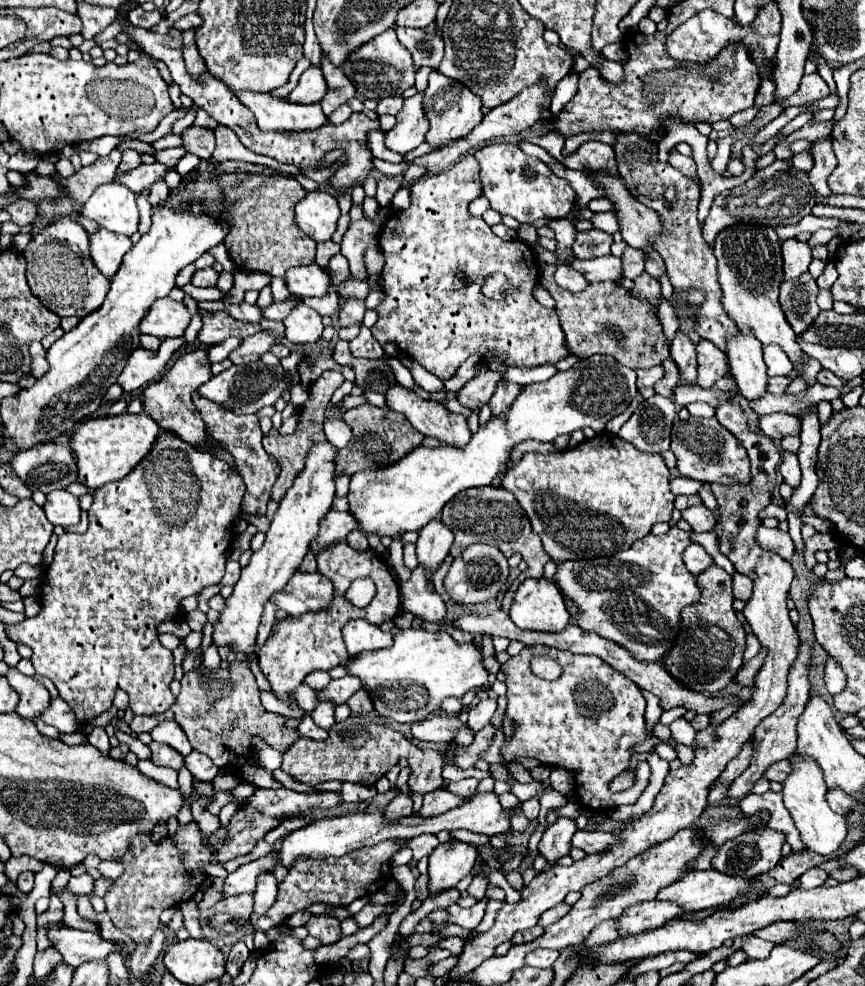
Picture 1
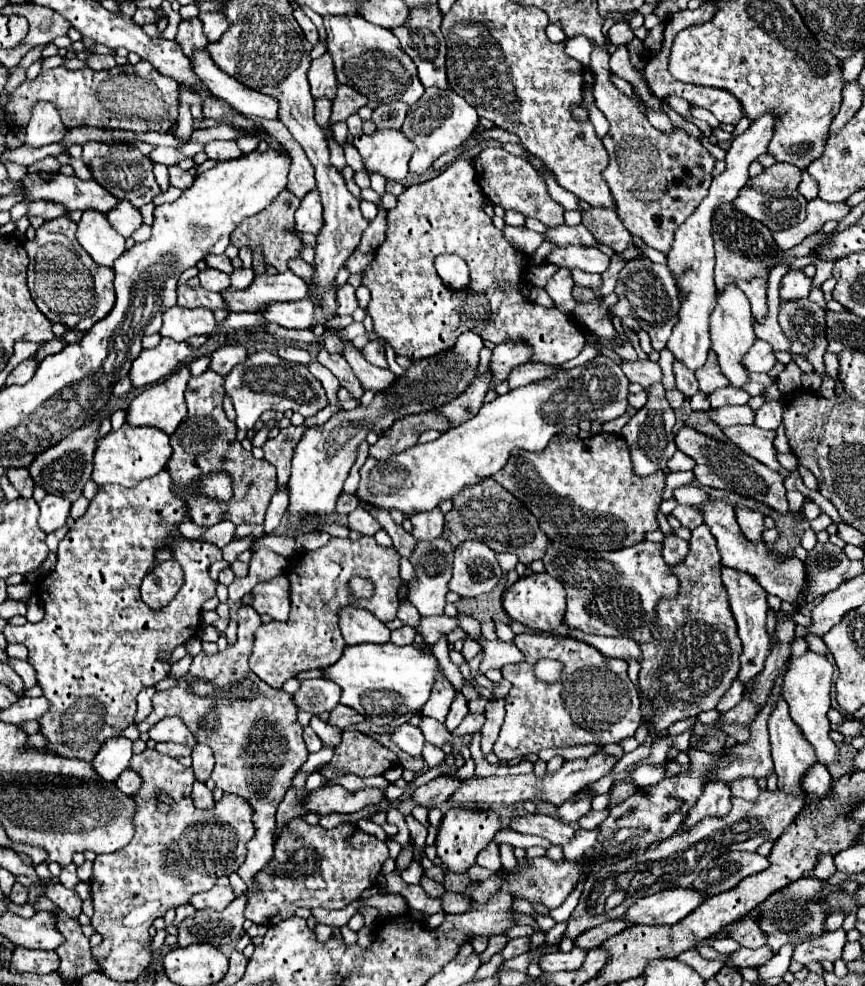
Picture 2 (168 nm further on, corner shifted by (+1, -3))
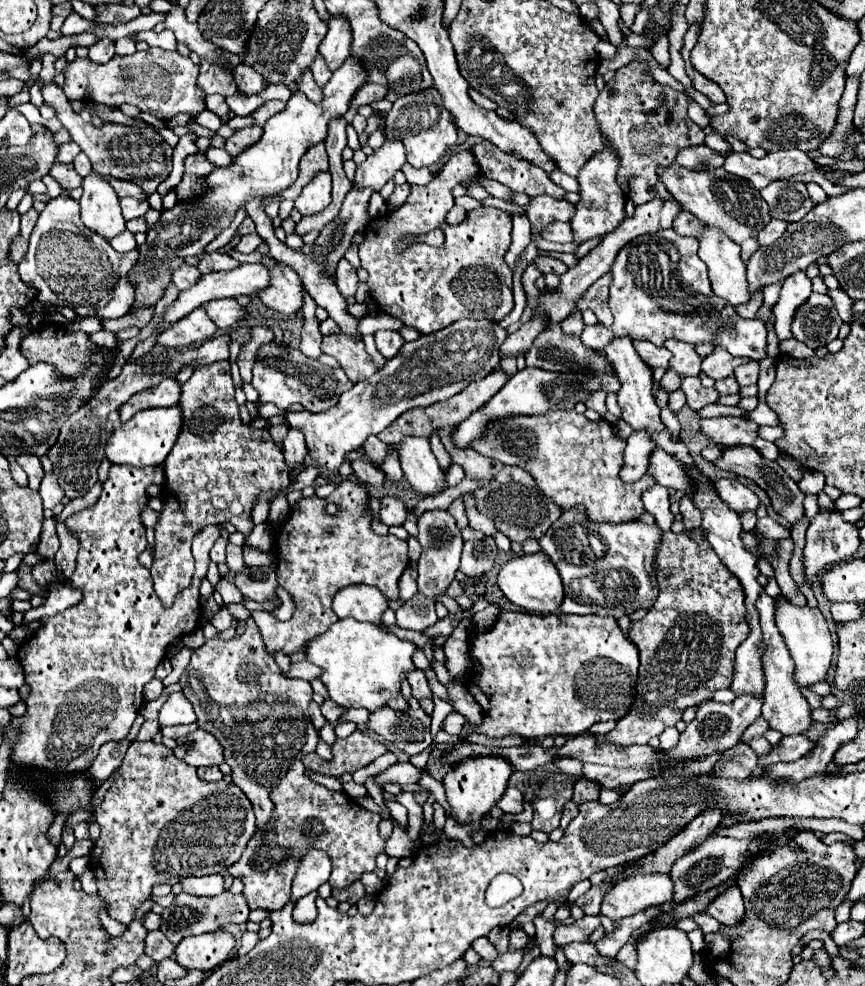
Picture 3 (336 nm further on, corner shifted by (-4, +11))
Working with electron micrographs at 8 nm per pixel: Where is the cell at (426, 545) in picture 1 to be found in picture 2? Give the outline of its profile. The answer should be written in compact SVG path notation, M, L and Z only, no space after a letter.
M439 506L429 512L417 512L411 516L411 524L413 524L413 536L417 540L437 538L443 532L443 512Z

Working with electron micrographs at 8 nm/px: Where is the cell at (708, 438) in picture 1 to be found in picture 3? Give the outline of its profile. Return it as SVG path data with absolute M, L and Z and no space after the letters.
M748 446L748 448L724 448L722 450L722 456L718 460L714 460L714 466L718 466L720 470L728 470L728 472L734 472L738 476L746 476L750 478L752 482L756 482L772 500L772 506L774 510L786 518L790 524L798 522L800 518L804 518L804 508L802 508L802 500L804 500L804 494L800 492L798 484L782 470L782 466L774 460L768 460L764 458L754 446Z

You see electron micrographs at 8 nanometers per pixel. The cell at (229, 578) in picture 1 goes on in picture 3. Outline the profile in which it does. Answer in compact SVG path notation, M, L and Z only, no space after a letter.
M218 538L214 548L210 550L210 558L216 562L216 564L224 564L226 562L226 546L228 546L228 538Z

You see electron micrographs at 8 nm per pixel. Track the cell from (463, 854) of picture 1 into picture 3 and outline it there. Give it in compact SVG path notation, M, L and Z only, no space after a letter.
M478 756L478 758L466 758L460 762L454 770L450 770L444 778L446 798L450 804L450 816L458 824L480 824L490 810L498 804L498 800L504 796L504 790L508 786L508 778L512 774L512 768L506 760L494 758L494 756Z

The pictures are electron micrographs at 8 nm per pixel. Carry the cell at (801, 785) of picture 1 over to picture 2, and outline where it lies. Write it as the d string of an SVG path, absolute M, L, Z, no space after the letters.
M779 698L775 702L773 712L769 716L769 736L771 736L771 756L773 756L773 762L775 762L779 788L793 792L793 794L803 792L799 778L803 778L803 774L813 766L813 762L817 762L817 758L815 758L815 750L813 750L811 742L807 742L807 738L803 736L799 726L795 726L795 722L791 720L789 706L783 698Z

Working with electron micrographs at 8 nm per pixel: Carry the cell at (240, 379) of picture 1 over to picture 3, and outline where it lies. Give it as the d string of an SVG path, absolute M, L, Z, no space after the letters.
M274 340L258 348L252 374L254 374L252 386L256 388L260 396L260 400L254 404L256 408L272 402L282 410L288 410L288 406L298 402L310 412L320 412L320 410L328 410L330 406L334 406L338 396L346 392L348 388L352 388L352 382L346 378L342 368L324 366L322 362L304 356L298 348L288 348Z

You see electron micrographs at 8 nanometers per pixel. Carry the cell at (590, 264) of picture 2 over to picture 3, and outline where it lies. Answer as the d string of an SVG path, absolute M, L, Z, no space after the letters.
M554 222L548 228L542 230L544 240L556 242L556 244L564 244L564 242L572 242L572 226L564 224L564 222Z

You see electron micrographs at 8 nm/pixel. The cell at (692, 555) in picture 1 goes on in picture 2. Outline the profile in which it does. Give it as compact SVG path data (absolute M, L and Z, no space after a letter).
M673 532L665 536L663 540L663 560L669 564L679 562L679 558L683 558L683 554L687 554L687 540L677 538Z

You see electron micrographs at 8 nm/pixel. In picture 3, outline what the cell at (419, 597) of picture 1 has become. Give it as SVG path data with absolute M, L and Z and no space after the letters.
M424 512L418 518L418 542L422 546L422 554L418 560L418 592L438 602L438 598L446 594L460 566L460 552L462 552L460 530L448 512Z

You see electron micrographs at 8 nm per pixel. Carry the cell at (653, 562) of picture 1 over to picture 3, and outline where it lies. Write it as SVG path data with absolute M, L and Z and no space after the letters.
M580 508L562 516L538 540L542 552L550 556L564 582L564 614L598 614L622 618L634 610L650 608L658 596L656 550L660 550L662 530L656 524L634 520L632 524L594 524Z

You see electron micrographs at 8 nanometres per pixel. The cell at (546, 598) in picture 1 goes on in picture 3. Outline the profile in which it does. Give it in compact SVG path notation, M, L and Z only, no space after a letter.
M536 552L530 556L514 556L512 560L508 560L498 574L498 586L512 604L536 614L552 614L560 608L564 600L564 586L560 574L556 572L556 566L548 560L548 556L544 556L544 552Z

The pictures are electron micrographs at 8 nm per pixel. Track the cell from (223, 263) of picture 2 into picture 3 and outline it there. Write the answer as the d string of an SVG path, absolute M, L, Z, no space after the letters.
M248 234L248 236L242 236L242 240L234 246L236 252L242 252L242 254L250 254L256 250L256 246L262 242L262 238L258 234Z

